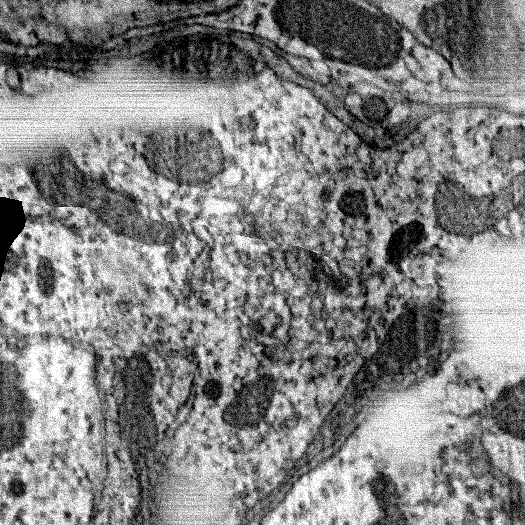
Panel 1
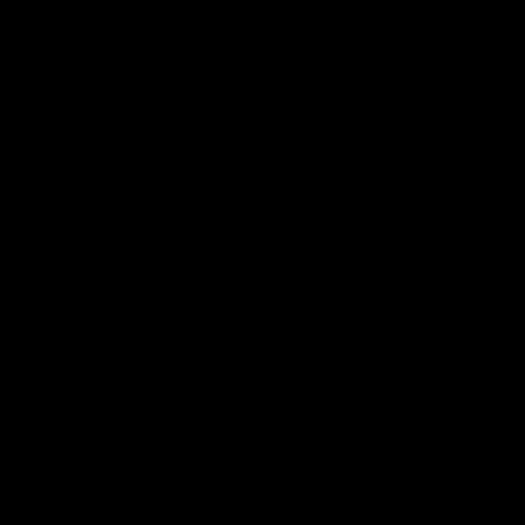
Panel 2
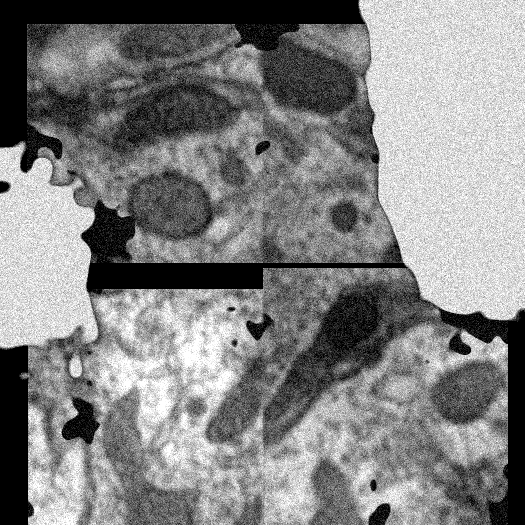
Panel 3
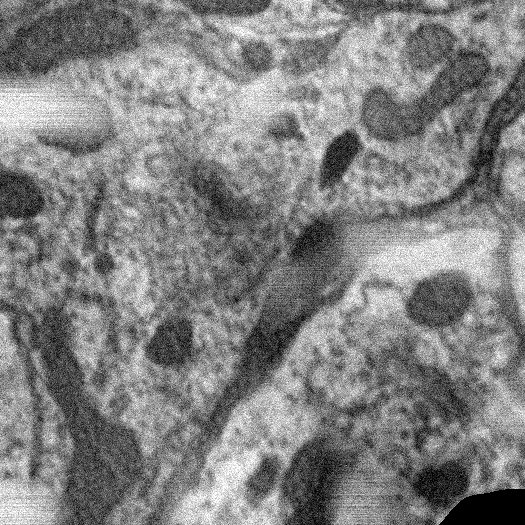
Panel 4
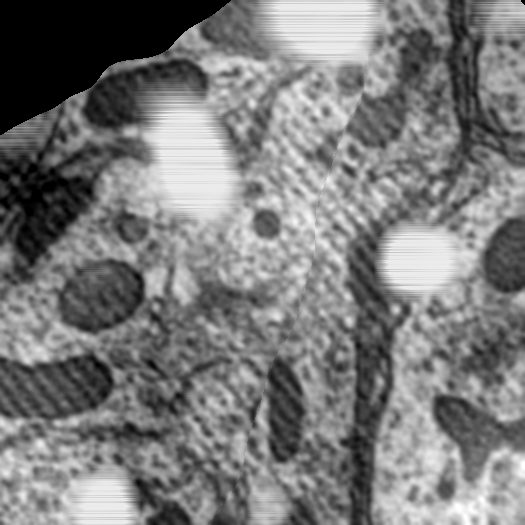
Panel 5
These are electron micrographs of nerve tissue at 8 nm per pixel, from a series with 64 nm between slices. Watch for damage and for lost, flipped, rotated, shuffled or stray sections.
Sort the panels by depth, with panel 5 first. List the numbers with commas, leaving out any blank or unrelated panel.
5, 3, 1, 4

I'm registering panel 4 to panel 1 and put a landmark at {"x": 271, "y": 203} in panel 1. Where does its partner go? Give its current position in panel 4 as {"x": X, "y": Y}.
{"x": 204, "y": 136}

